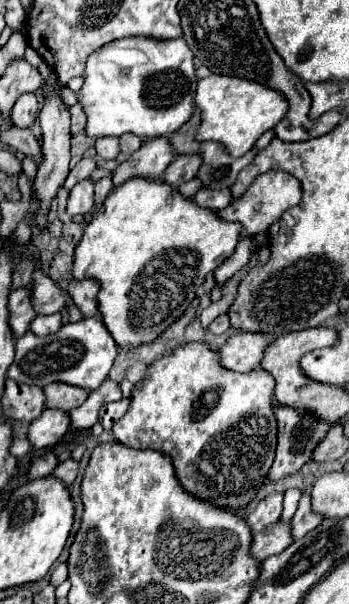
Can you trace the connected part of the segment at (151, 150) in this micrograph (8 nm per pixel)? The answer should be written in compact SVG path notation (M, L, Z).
M153 138L113 170L113 188L131 178L155 180L161 176L167 164L171 164L171 160L175 160L175 154L171 148L167 148L167 138Z

